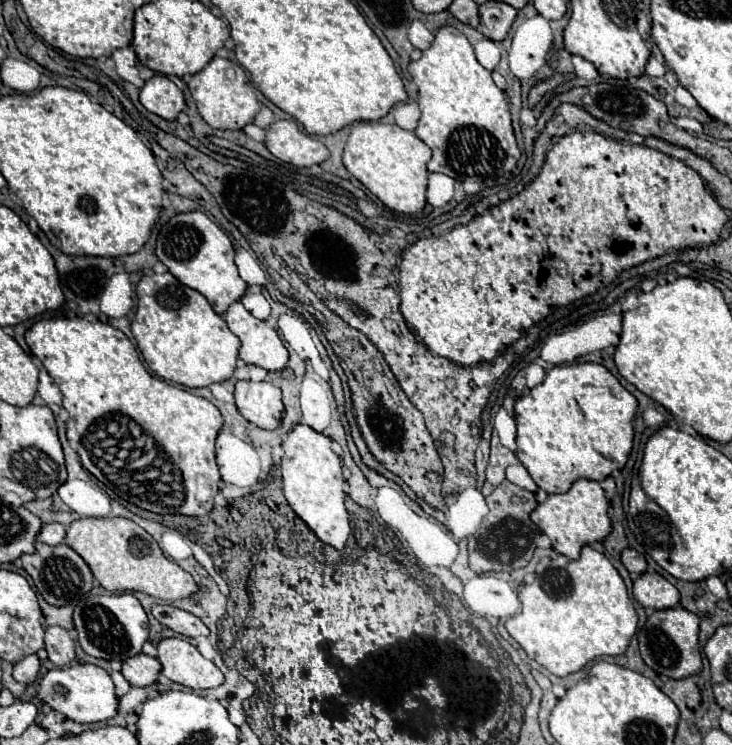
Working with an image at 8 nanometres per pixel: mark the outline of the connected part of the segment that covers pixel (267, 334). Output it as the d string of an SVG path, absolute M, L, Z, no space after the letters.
M234 302L224 320L228 328L240 338L240 358L246 364L260 366L264 370L282 370L288 364L288 350L278 332L264 320L254 318L242 302Z

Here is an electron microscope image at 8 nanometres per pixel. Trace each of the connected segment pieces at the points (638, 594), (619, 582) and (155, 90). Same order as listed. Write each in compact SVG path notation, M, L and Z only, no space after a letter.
M648 572L642 574L638 580L634 580L632 594L640 602L640 606L652 610L674 608L680 600L678 590L664 576L648 574Z
M582 548L578 560L558 556L538 574L536 582L518 590L522 612L506 620L508 634L524 652L556 676L568 676L600 656L618 656L628 648L636 632L638 616L618 570L610 560L590 548Z
M156 74L144 84L144 88L140 90L140 102L148 112L164 120L176 120L178 114L186 108L184 94L172 80L162 74Z

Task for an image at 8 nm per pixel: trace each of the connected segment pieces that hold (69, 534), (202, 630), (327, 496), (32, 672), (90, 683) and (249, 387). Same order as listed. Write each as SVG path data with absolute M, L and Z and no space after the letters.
M80 518L66 528L64 540L90 566L94 578L110 592L144 592L162 600L192 596L198 586L188 572L170 562L156 540L128 518Z
M156 604L152 606L152 616L166 628L182 634L182 636L188 636L188 638L198 638L198 636L208 636L208 628L206 624L186 612L186 610L180 610L180 608L174 608L174 606L166 606L166 604Z
M298 424L292 432L286 434L282 442L284 456L280 460L284 496L290 508L306 522L306 526L318 536L320 542L342 550L350 534L350 518L344 508L344 478L340 458L330 448L332 440L306 424Z
M30 654L14 664L12 676L14 676L14 680L18 680L22 684L32 684L38 676L38 670L40 670L40 660L36 654Z
M74 662L70 664L70 668L48 670L38 682L36 698L48 704L54 712L64 714L68 720L80 722L80 724L108 720L116 716L116 706L118 706L118 698L114 694L114 684L110 676L102 668L94 664L84 664L84 662Z
M236 382L238 412L252 424L264 430L274 430L282 422L284 404L280 388L270 382Z

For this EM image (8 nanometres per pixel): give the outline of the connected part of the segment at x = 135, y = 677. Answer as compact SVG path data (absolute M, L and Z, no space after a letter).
M138 654L138 656L126 658L122 662L120 672L132 686L150 686L156 682L156 676L160 672L160 662L146 654Z

